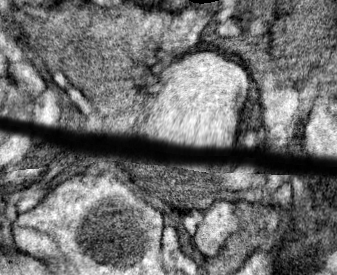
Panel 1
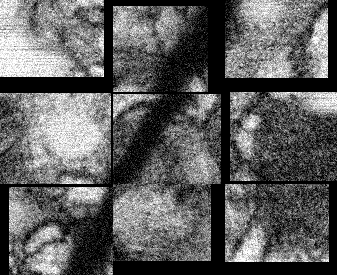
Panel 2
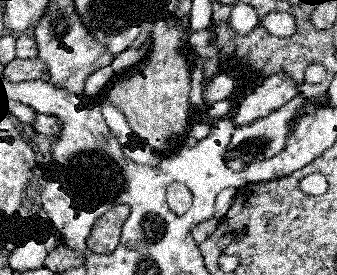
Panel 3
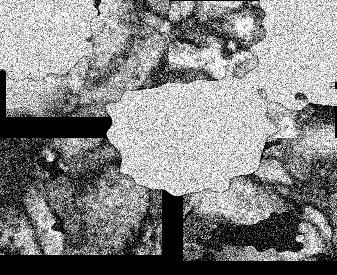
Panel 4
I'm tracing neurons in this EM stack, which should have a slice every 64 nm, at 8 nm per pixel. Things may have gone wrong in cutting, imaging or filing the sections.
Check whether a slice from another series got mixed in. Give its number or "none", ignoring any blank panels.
3

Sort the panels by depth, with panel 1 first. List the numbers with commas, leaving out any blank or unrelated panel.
1, 2, 4

